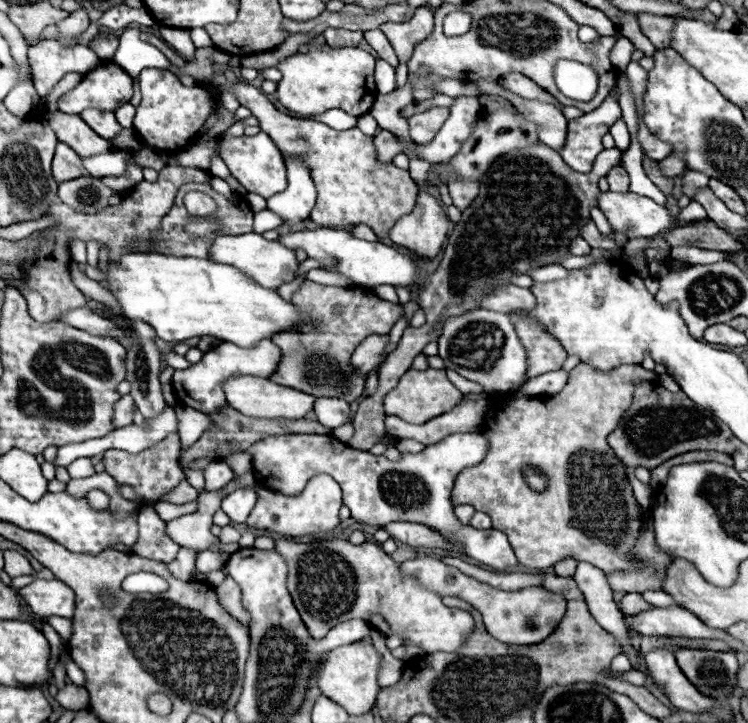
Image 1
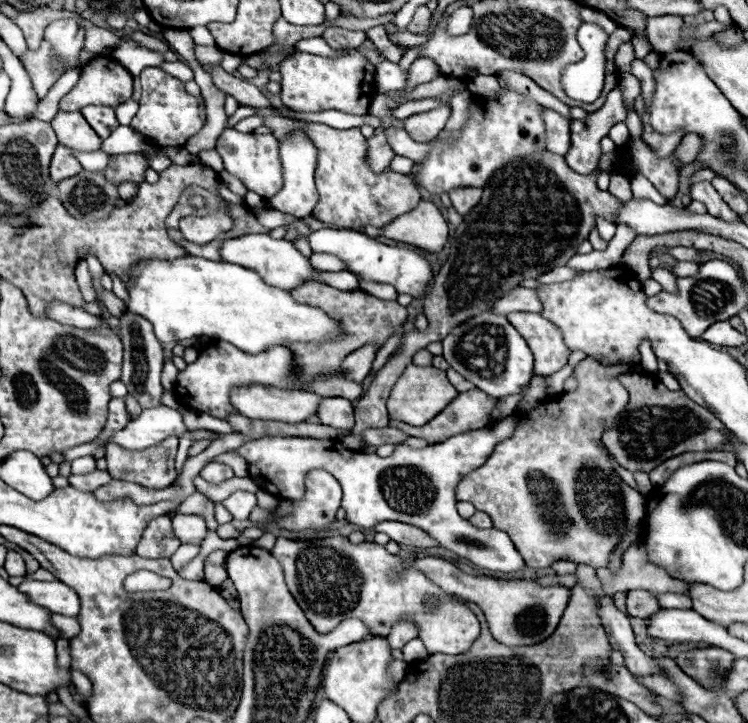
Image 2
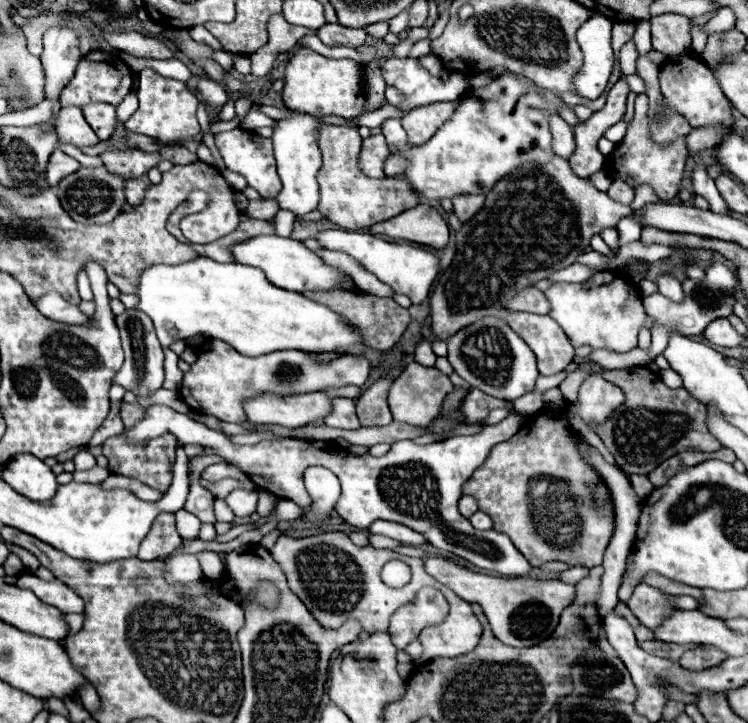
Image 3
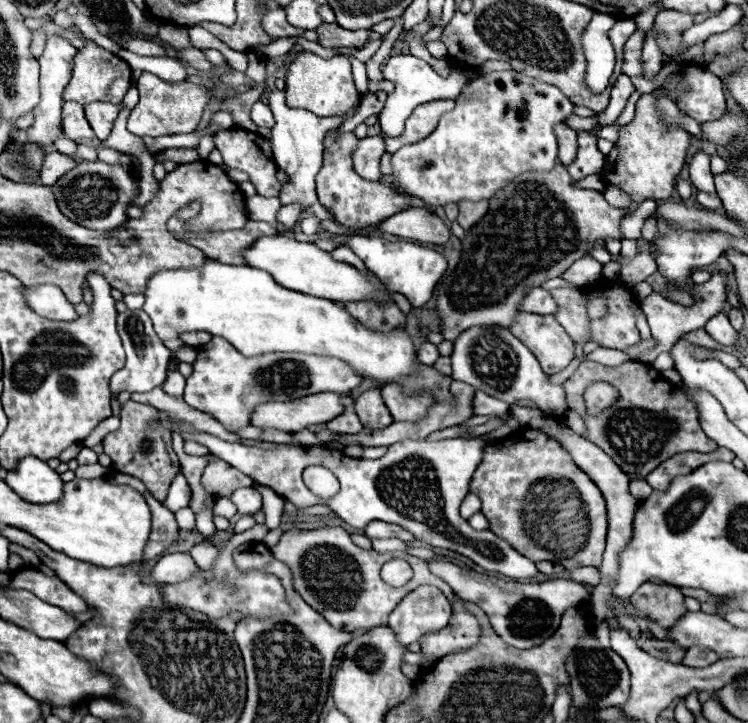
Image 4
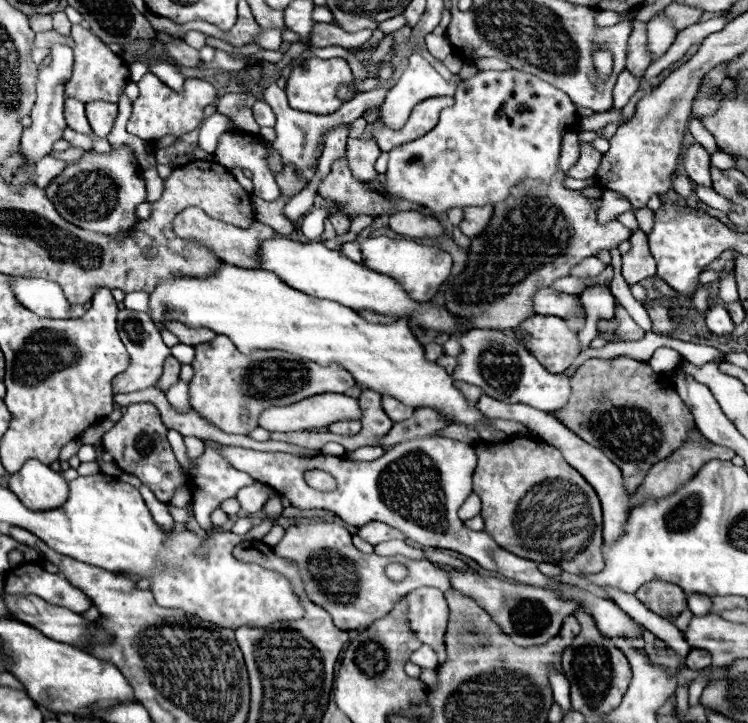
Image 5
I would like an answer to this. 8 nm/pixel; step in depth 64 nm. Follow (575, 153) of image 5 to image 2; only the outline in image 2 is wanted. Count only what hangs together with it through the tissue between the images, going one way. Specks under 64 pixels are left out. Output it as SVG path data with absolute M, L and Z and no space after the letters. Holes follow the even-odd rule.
M544 110L546 122L546 144L548 150L554 154L564 156L570 150L570 120L560 116L554 110Z

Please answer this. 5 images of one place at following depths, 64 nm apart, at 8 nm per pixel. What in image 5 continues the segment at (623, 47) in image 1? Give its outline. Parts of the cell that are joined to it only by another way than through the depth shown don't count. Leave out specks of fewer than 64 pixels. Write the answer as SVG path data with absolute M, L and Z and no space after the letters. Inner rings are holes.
M632 22L632 34L628 40L628 64L626 69L632 72L634 76L641 78L650 66L650 52L648 52L648 28L646 22Z

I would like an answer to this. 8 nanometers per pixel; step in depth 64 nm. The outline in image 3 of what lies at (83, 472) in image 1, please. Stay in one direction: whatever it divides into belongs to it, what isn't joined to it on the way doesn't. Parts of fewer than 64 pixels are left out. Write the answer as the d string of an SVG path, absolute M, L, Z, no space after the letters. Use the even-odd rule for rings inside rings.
M82 450L74 456L74 464L76 464L76 470L88 470L88 468L96 466L96 458L88 450Z

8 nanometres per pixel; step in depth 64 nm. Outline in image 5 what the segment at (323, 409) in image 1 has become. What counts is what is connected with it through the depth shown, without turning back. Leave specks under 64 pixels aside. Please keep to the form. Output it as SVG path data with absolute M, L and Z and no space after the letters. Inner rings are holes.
M336 422L328 430L338 436L356 436L360 432L360 422Z

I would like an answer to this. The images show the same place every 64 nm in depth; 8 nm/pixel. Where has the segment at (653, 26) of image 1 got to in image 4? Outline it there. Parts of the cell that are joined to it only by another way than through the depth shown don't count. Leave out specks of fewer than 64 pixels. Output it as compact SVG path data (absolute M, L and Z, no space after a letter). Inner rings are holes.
M662 10L656 16L654 26L662 32L660 46L662 46L666 56L678 54L682 32L688 30L692 24L694 24L694 16L692 14L684 14L680 10Z

